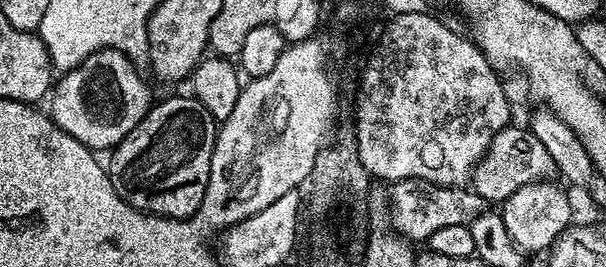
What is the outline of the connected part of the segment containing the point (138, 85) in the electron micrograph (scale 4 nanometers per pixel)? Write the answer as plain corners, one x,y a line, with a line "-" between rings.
96,50
80,66
61,73
50,91
52,121
93,152
111,151
148,115
154,97
135,70
133,59
120,50

